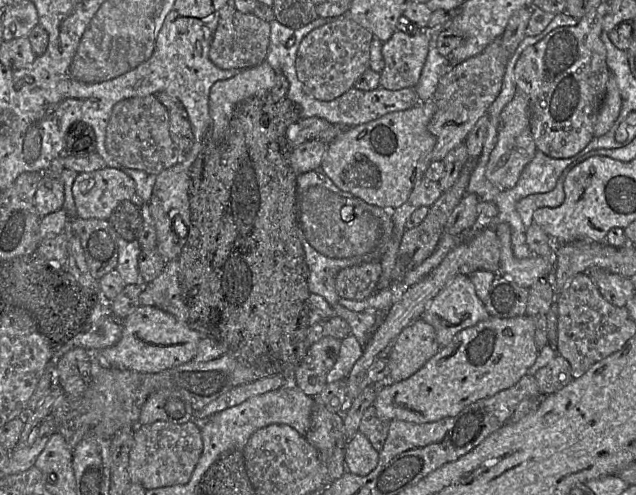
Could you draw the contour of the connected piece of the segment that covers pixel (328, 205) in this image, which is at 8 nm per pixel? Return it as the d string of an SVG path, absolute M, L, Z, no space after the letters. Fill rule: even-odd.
M321 166L297 175L296 225L309 269L309 292L322 296L330 304L336 315L349 324L351 334L356 337L363 348L377 329L377 312L354 312L340 305L340 297L335 289L335 278L338 272L344 268L381 260L393 234L394 224L391 213L386 209L367 204L351 193L340 190L326 175Z

